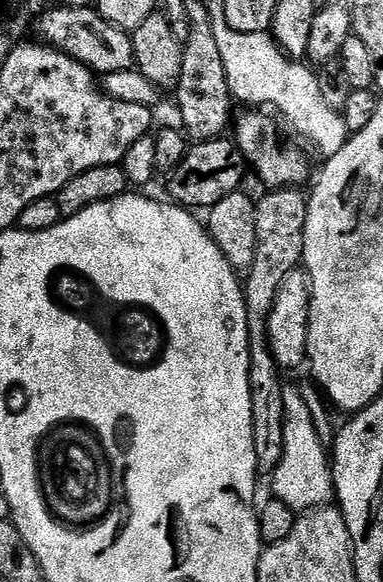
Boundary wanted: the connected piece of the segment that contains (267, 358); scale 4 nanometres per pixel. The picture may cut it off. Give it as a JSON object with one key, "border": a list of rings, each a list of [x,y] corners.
{"border":[[[300,188],[275,189],[266,192],[265,198],[257,201],[255,211],[255,263],[244,278],[245,302],[247,303],[247,323],[249,324],[249,386],[251,387],[251,411],[253,412],[253,446],[257,456],[257,471],[261,475],[272,474],[273,468],[281,461],[285,453],[285,393],[281,390],[282,370],[271,351],[269,342],[269,316],[275,307],[275,295],[283,287],[283,279],[291,275],[301,264],[303,255],[303,231],[307,227],[309,203],[306,194]]]}

